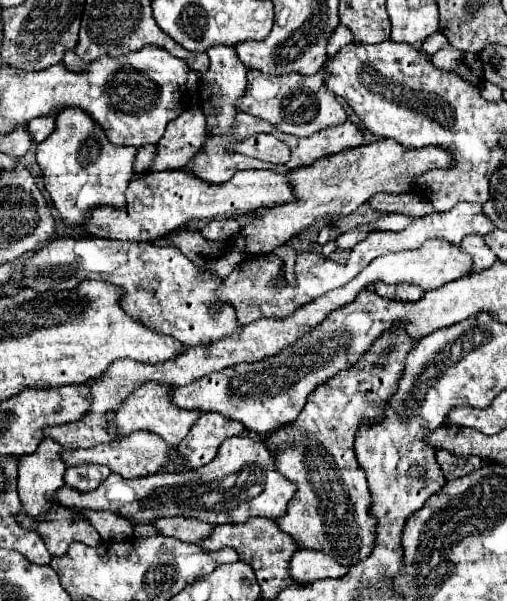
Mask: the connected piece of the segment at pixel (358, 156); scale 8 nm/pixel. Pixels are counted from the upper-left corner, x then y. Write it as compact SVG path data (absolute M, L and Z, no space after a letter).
M383 139L371 145L345 149L315 161L309 167L299 167L291 175L297 199L275 209L259 209L257 221L245 225L241 233L253 241L247 243L247 253L271 253L275 247L287 243L293 235L301 233L315 219L327 215L349 215L361 203L369 201L375 193L403 193L411 191L413 177L435 167L449 167L451 157L437 147L425 149L403 149L393 139Z

